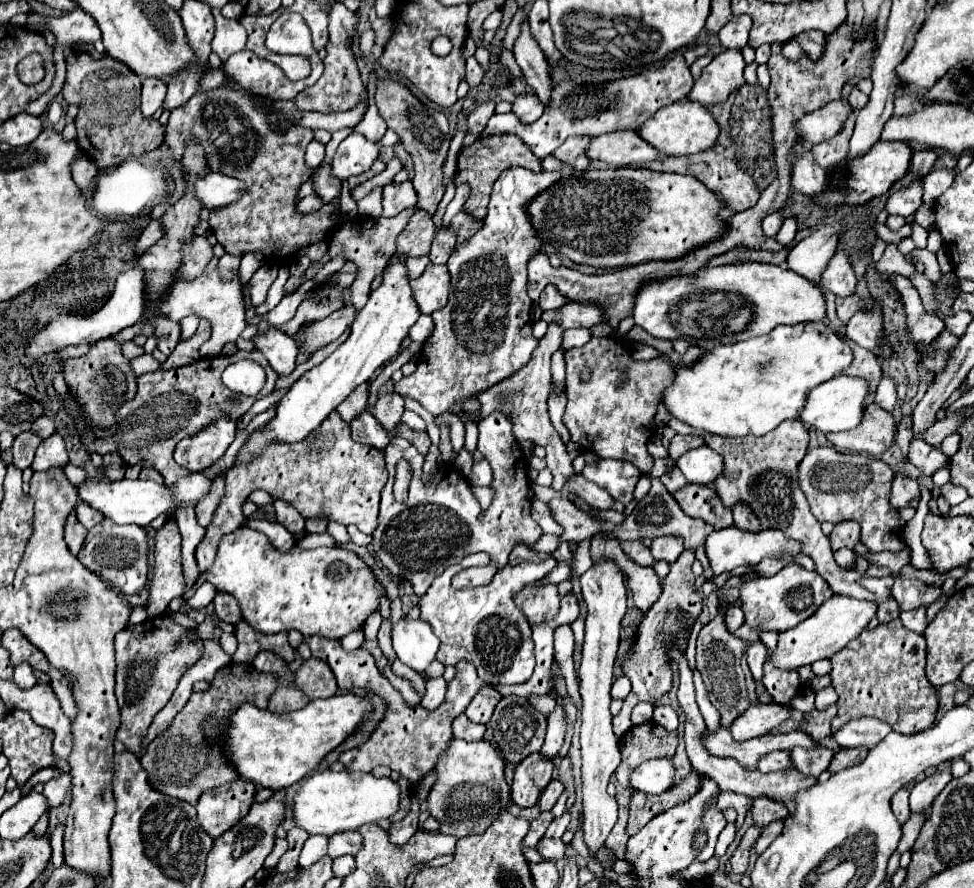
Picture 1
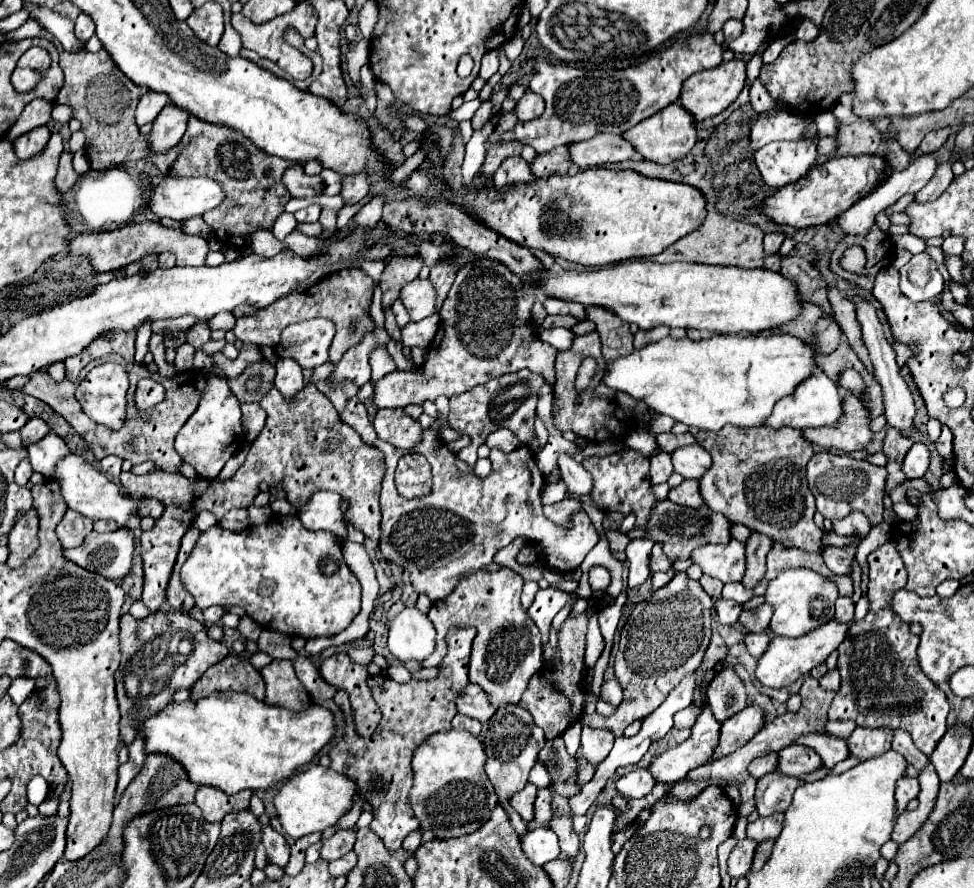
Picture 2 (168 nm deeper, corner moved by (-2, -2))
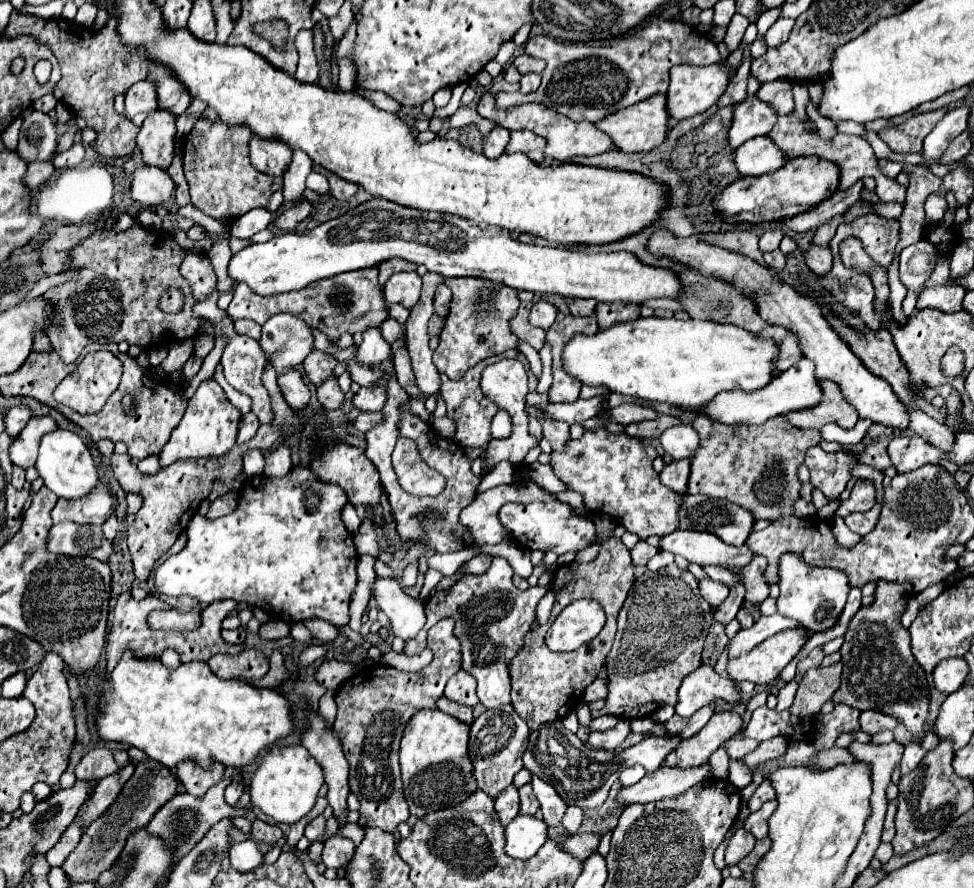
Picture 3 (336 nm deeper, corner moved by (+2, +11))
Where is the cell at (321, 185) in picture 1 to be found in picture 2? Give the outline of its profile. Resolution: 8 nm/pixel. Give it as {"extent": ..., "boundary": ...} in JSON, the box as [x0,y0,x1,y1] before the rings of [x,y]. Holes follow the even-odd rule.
{"extent":[282,167,324,199],"boundary":[[[302,167],[286,169],[282,177],[284,185],[288,187],[290,195],[296,199],[312,199],[324,195],[324,185],[320,185],[320,175],[308,175]]]}

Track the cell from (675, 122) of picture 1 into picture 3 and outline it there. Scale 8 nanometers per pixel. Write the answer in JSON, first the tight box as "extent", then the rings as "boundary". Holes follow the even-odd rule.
{"extent":[596,94,668,152],"boundary":[[[656,94],[648,100],[642,100],[640,104],[634,104],[632,108],[624,108],[622,112],[614,112],[612,116],[606,116],[604,120],[596,122],[596,128],[600,128],[604,134],[612,138],[614,148],[622,152],[650,152],[658,148],[668,132],[668,112],[666,112],[666,96]]]}

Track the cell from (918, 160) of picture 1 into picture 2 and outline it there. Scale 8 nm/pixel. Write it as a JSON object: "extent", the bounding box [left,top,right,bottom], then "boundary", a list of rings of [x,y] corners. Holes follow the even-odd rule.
{"extent":[915,129,950,156],"boundary":[[[940,129],[940,131],[928,133],[926,139],[923,139],[919,147],[916,149],[915,154],[921,156],[923,154],[938,151],[938,149],[944,145],[948,133],[950,133],[950,129]]]}

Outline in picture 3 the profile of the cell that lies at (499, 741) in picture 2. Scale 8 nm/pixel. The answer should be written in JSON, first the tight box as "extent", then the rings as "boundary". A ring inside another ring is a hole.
{"extent":[470,704,530,796],"boundary":[[[508,704],[504,708],[486,710],[480,718],[476,718],[470,724],[470,760],[474,766],[474,778],[480,790],[484,790],[488,796],[498,796],[506,786],[512,784],[512,778],[524,768],[522,754],[528,746],[530,730],[524,720],[514,712],[514,708]]]}

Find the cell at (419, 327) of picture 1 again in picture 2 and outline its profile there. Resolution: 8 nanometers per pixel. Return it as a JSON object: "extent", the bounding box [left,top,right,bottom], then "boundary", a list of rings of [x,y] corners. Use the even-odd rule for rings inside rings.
{"extent":[402,313,440,349],"boundary":[[[436,313],[426,317],[426,319],[422,319],[420,323],[410,321],[402,329],[402,343],[406,347],[422,347],[422,349],[426,349],[432,343],[432,339],[434,339],[438,323],[440,323],[440,317]]]}

